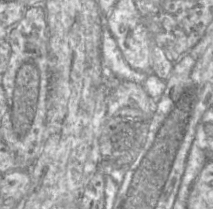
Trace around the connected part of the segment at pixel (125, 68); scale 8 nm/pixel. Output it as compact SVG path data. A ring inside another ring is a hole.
M103 17L101 54L108 76L116 82L130 81L142 84L149 73L152 73L134 70L127 64L114 37L105 25L105 17Z

